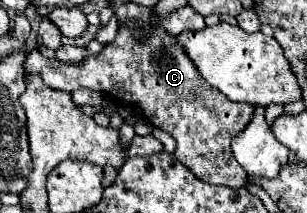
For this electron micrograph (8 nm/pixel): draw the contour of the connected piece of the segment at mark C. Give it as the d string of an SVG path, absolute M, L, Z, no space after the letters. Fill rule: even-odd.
M158 20L150 22L146 38L140 38L138 24L122 26L116 38L106 44L102 52L88 54L82 62L58 62L56 58L42 56L40 50L34 48L24 64L24 70L40 72L44 82L56 90L74 92L82 86L100 90L116 106L136 106L148 124L174 136L174 156L188 166L196 178L230 188L246 186L248 174L232 156L230 142L250 124L256 108L250 104L230 102L222 92L210 88L178 38L168 34Z

